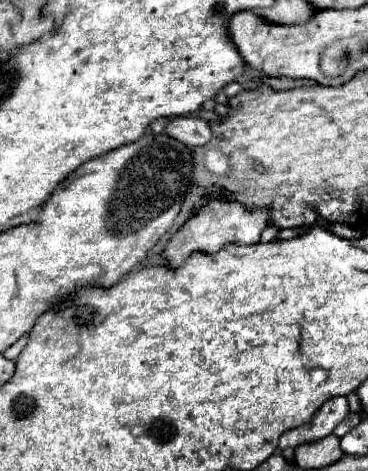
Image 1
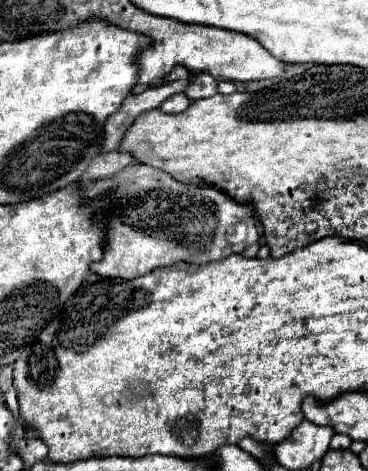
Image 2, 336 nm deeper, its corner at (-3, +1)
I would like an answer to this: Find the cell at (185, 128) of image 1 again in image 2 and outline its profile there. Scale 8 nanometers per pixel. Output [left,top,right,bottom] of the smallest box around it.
[160,93,190,113]

